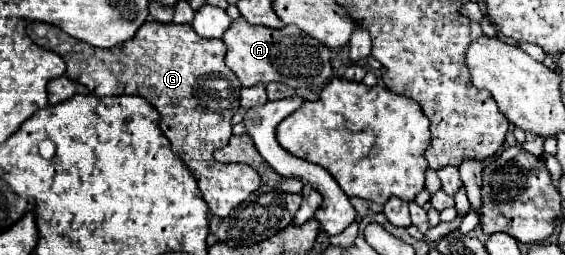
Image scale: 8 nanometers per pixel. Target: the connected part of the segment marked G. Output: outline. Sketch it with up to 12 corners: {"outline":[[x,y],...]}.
{"outline":[[146,20],[94,48],[46,24],[60,54],[94,96],[138,94],[224,218],[260,186],[212,152],[232,136],[240,80],[222,40]]}

